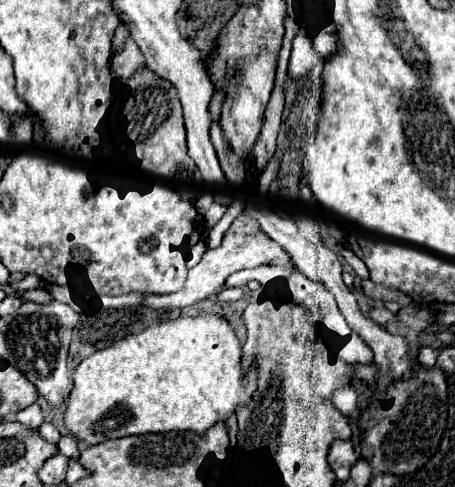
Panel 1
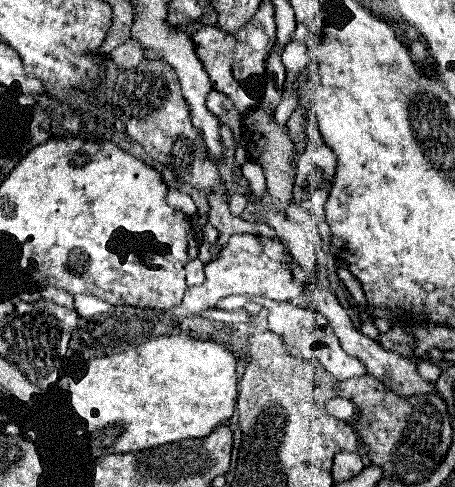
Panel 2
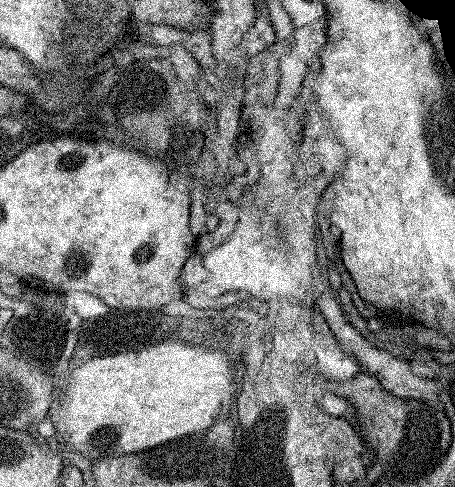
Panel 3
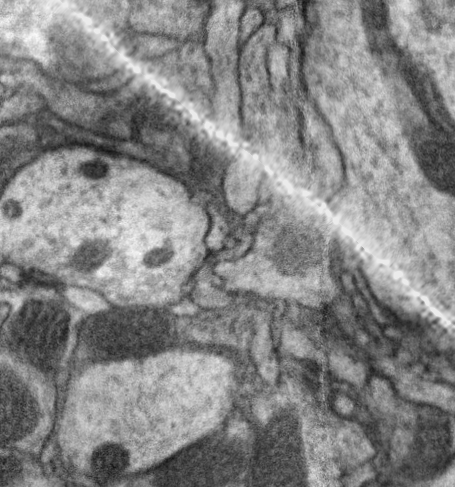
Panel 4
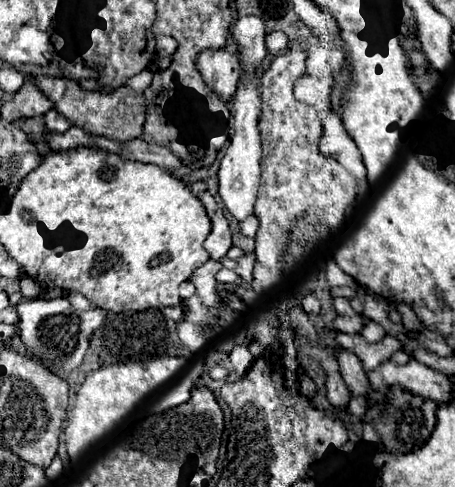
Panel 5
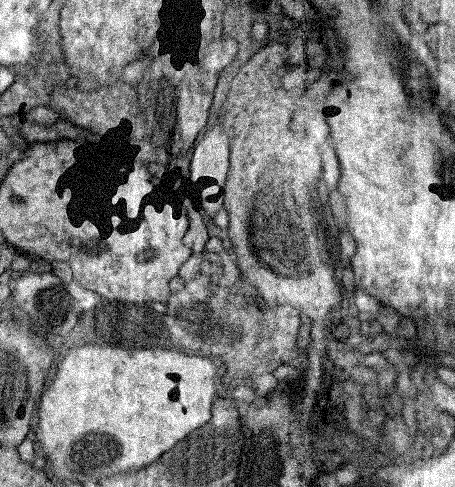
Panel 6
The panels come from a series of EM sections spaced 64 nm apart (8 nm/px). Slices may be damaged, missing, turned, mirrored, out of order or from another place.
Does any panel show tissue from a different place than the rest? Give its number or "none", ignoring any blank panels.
none

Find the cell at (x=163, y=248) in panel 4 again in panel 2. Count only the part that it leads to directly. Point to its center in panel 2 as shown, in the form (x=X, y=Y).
(x=83, y=216)

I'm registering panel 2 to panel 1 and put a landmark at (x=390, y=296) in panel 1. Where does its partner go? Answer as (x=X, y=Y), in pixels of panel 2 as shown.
(x=383, y=314)

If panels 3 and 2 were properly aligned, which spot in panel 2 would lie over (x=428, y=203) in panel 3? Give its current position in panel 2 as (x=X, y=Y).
(x=430, y=197)

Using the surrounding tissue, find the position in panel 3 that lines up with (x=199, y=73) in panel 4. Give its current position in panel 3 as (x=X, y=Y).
(x=204, y=69)

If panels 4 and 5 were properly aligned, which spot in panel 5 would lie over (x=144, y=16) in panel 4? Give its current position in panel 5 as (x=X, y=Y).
(x=160, y=18)

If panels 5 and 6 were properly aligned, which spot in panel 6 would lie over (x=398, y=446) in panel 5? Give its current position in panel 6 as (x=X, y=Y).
(x=415, y=458)

